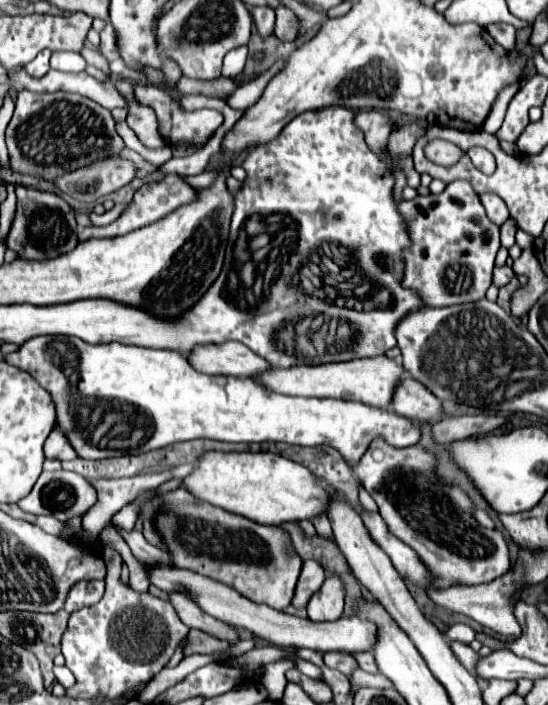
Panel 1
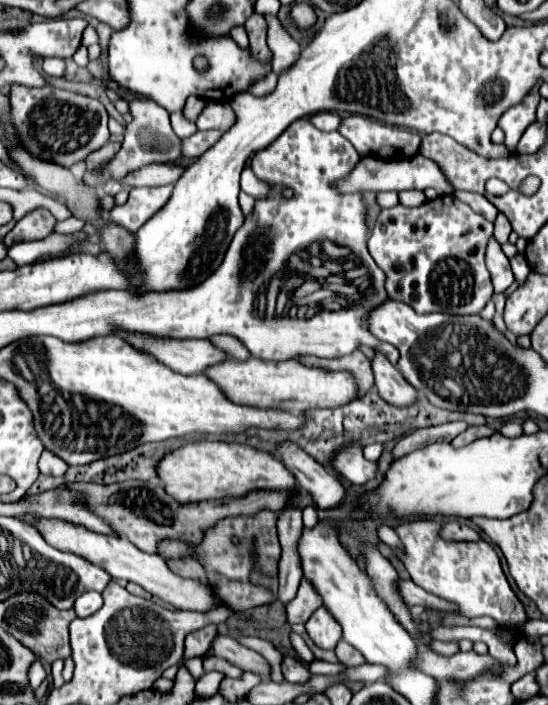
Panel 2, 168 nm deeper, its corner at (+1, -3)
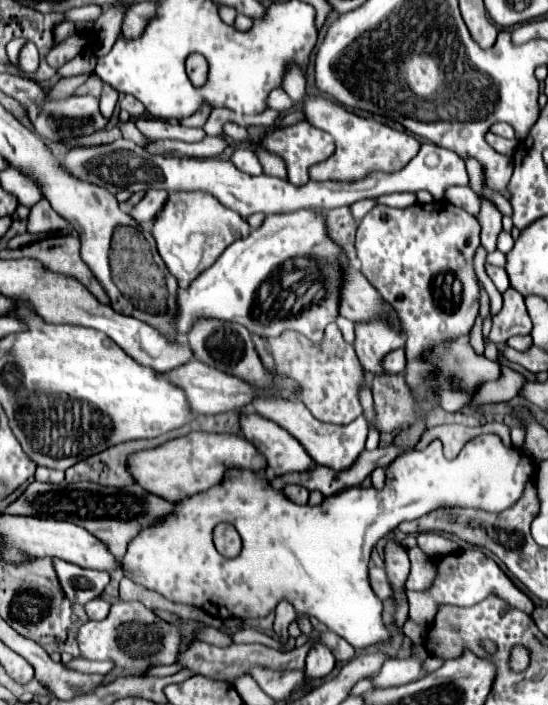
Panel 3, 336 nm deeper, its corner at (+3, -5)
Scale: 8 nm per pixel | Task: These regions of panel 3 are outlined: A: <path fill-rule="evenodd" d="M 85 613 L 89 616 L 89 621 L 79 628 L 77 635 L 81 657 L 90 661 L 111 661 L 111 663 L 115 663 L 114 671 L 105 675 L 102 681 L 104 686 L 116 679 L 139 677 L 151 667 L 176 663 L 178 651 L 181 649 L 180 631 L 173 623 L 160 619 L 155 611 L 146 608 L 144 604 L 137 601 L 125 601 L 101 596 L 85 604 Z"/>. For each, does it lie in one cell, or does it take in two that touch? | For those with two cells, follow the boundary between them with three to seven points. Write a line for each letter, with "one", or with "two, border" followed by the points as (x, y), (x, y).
A: two, border (112, 598), (109, 612), (103, 619), (89, 620)

